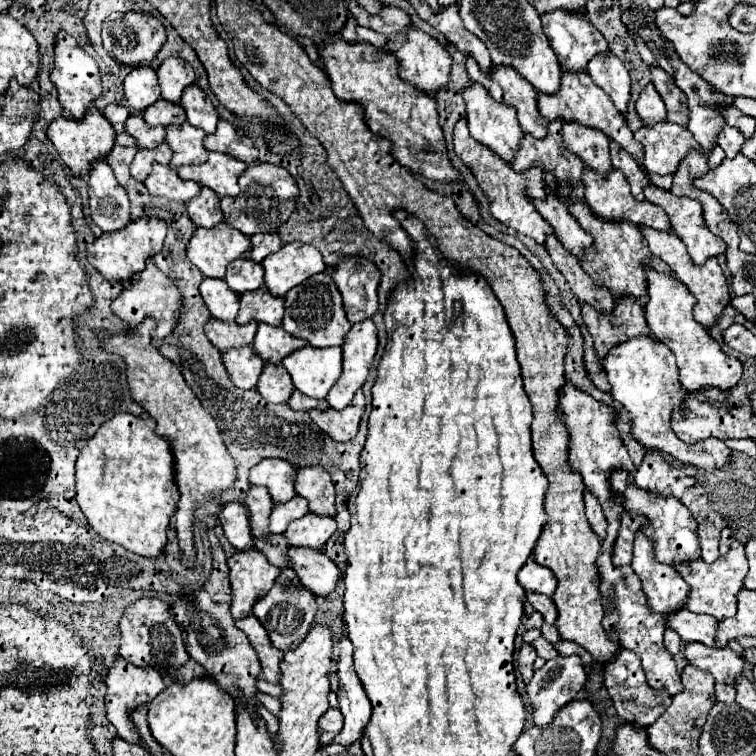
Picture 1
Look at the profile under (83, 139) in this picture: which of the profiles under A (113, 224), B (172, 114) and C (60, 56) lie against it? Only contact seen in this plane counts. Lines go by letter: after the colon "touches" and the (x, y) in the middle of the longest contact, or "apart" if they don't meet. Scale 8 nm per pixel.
A: touches (94, 162)
B: apart
C: touches (83, 114)

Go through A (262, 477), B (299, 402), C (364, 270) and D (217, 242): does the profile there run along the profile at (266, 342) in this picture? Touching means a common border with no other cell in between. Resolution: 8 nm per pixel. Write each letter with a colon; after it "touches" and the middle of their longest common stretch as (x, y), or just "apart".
A: apart
B: apart
C: apart
D: apart

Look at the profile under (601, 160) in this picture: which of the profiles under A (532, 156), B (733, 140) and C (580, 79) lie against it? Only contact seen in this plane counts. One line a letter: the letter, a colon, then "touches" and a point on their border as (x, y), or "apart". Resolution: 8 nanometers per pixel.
A: touches (568, 149)
B: apart
C: touches (589, 127)

